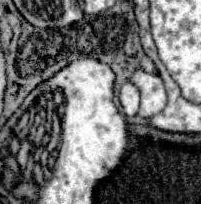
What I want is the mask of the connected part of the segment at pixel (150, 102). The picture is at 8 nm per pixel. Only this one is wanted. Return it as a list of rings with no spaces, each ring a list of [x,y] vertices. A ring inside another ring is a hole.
[[[136,71],[132,75],[132,83],[140,89],[140,95],[142,95],[138,115],[144,115],[144,117],[158,115],[166,105],[166,89],[162,79],[146,71]]]

